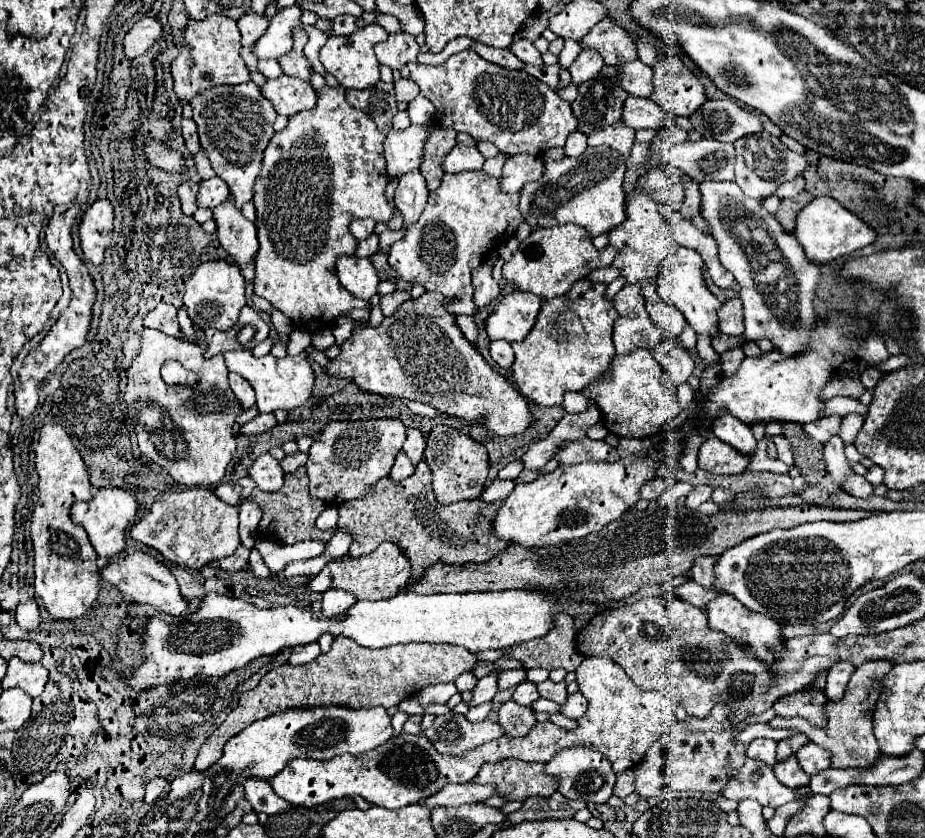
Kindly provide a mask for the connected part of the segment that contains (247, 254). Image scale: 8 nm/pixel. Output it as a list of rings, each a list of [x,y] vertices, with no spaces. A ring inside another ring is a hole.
[[[232,195],[224,203],[214,207],[212,211],[214,211],[216,227],[218,227],[216,229],[218,241],[222,243],[226,253],[234,255],[240,267],[244,267],[246,263],[252,263],[258,251],[256,225],[242,215],[242,211],[234,205]]]

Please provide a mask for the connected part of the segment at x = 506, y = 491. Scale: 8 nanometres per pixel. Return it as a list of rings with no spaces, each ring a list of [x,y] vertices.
[[[496,479],[490,487],[486,487],[484,489],[484,493],[482,493],[482,501],[486,499],[486,501],[504,501],[508,495],[510,495],[510,491],[516,487],[516,483],[510,479],[510,481],[502,481],[502,479]]]

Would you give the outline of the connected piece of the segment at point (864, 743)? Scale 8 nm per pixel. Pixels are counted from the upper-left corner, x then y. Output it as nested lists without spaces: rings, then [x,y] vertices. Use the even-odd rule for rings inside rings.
[[[862,663],[858,667],[848,683],[848,689],[844,697],[838,703],[826,703],[824,705],[824,715],[826,715],[826,725],[816,727],[812,723],[806,723],[802,717],[774,717],[770,723],[776,723],[776,727],[798,727],[800,733],[804,733],[812,743],[826,747],[832,753],[832,767],[836,769],[848,769],[848,767],[860,767],[860,769],[870,769],[874,761],[878,759],[878,743],[872,733],[872,715],[870,711],[875,708],[880,695],[880,681],[888,675],[890,663]]]

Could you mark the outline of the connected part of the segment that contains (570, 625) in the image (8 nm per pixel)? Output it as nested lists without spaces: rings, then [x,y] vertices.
[[[566,613],[554,615],[554,627],[542,639],[532,639],[504,649],[504,655],[516,659],[524,669],[542,667],[542,669],[566,669],[576,671],[582,663],[582,655],[576,653],[576,627],[574,619]]]

